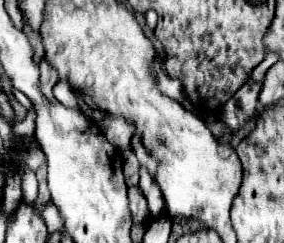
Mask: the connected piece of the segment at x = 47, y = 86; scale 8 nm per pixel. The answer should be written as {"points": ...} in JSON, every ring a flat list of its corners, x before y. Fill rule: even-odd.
{"points":[[42,59,40,61,40,83,42,83,42,93,50,99,50,101,54,101,54,95,52,95,52,87,54,87,54,83,58,81,58,71,46,61,46,59]]}

